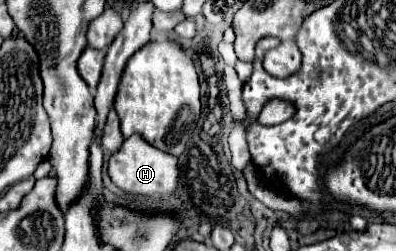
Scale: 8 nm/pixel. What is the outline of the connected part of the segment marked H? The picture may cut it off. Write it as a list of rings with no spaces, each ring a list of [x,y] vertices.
[[[133,135],[125,139],[119,153],[111,155],[109,177],[121,191],[129,195],[143,195],[143,197],[171,195],[179,185],[179,165],[177,165],[177,157],[149,145],[141,135]]]

